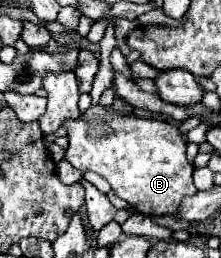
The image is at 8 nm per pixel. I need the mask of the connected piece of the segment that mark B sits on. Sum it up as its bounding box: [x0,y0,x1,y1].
[63,106,197,216]

